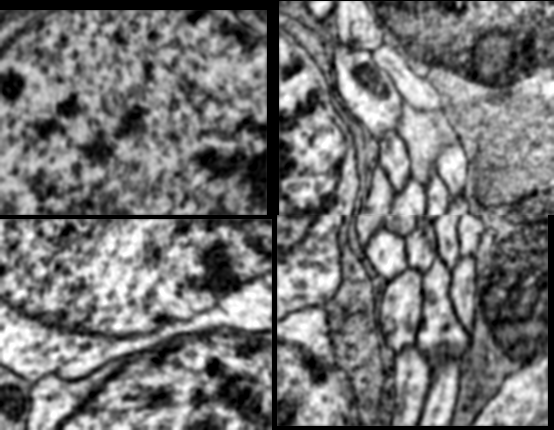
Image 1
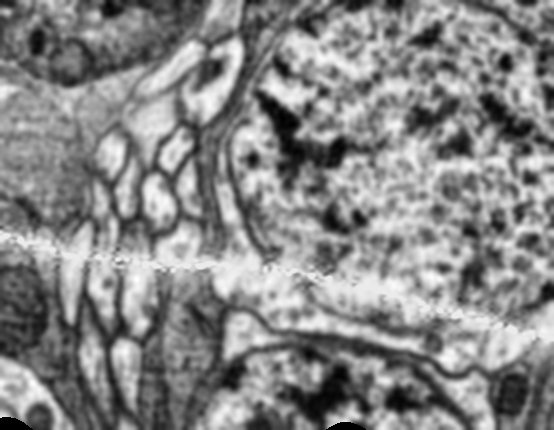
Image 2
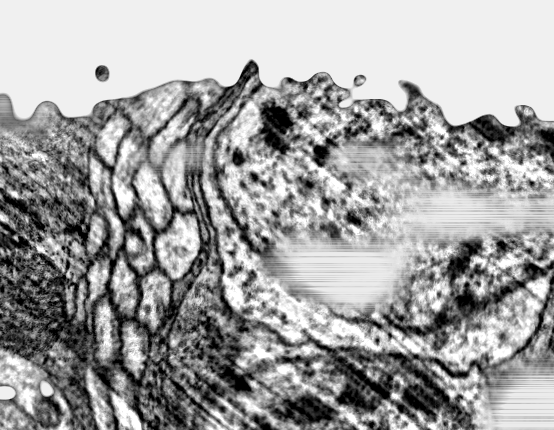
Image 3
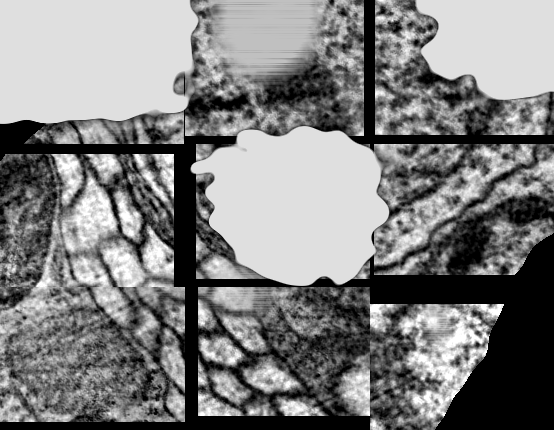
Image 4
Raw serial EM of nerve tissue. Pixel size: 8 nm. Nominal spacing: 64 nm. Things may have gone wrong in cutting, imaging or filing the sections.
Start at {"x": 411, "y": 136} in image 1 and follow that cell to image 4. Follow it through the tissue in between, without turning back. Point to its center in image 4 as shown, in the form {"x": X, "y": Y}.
{"x": 90, "y": 220}

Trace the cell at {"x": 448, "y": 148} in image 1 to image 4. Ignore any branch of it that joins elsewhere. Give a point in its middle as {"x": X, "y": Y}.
{"x": 88, "y": 269}

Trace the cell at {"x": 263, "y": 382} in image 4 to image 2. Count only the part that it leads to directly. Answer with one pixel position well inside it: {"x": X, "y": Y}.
{"x": 125, "y": 361}

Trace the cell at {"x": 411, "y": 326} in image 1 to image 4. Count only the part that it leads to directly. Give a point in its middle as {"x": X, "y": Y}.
{"x": 246, "y": 330}

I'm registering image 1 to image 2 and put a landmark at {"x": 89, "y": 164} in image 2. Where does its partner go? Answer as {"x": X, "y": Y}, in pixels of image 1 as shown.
{"x": 468, "y": 164}

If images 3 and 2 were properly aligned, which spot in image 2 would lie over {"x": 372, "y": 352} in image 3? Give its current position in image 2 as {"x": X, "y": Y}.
{"x": 356, "y": 347}

